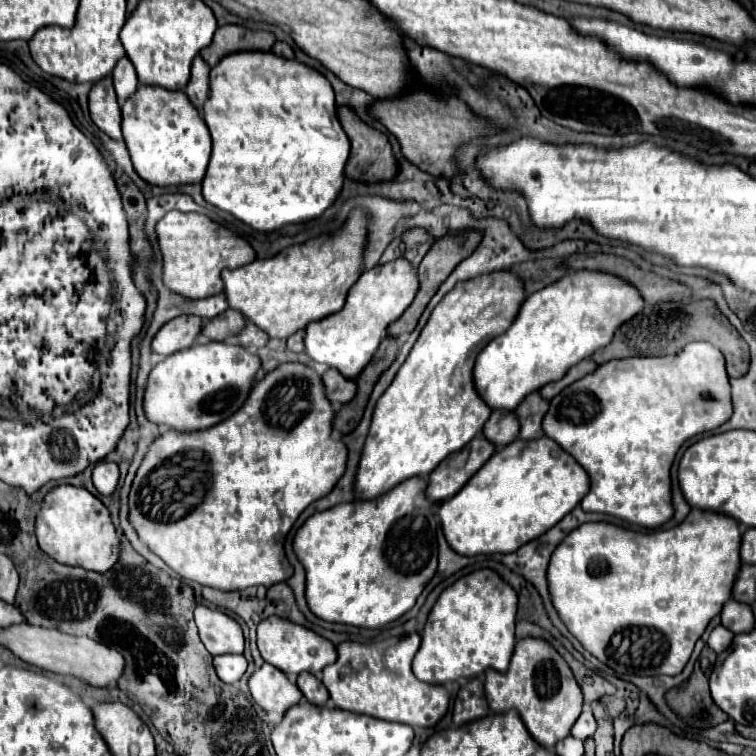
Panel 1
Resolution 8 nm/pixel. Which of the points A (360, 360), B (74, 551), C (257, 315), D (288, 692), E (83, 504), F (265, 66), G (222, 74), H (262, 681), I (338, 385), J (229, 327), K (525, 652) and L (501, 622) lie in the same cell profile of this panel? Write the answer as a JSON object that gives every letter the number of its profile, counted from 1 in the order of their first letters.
{"A":1,"B":2,"C":3,"D":4,"E":2,"F":5,"G":5,"H":4,"I":6,"J":7,"K":8,"L":9}

